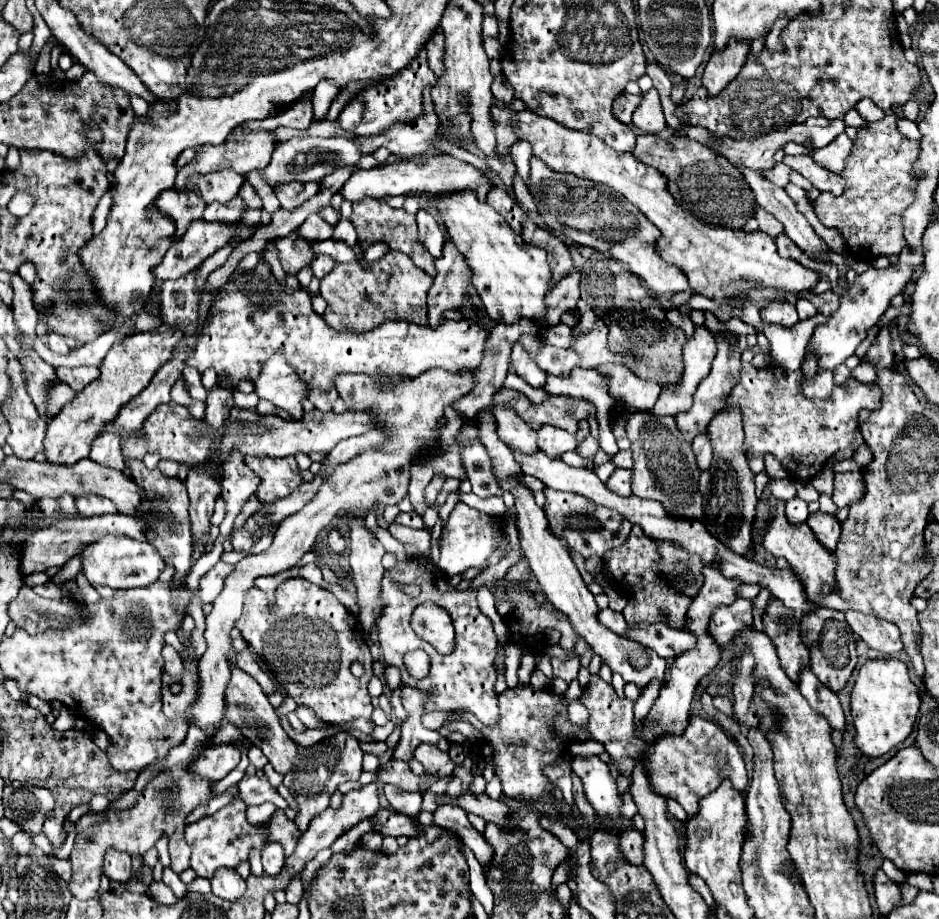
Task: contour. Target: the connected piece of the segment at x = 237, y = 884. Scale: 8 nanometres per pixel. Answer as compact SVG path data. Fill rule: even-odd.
M218 869L210 879L210 883L212 883L212 893L228 901L240 899L246 891L246 881L234 869Z

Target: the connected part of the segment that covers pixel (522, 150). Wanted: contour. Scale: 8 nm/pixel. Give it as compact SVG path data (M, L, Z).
M518 141L518 143L512 145L510 153L512 153L512 159L516 163L518 175L522 177L524 185L530 185L530 157L532 157L530 145L526 141Z

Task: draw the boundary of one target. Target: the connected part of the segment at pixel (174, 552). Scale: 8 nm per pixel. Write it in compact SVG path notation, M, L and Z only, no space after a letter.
M126 441L124 445L124 457L128 467L132 469L132 479L144 487L152 497L156 497L158 505L158 515L160 521L146 521L146 525L152 529L152 533L148 533L148 541L158 549L158 553L162 555L162 559L170 561L176 567L176 575L174 575L174 585L180 585L184 581L184 577L190 571L190 555L192 555L192 533L190 533L190 521L188 521L188 493L184 489L184 483L180 483L178 479L168 479L158 471L148 471L142 463L140 457L144 457L146 453L146 441Z

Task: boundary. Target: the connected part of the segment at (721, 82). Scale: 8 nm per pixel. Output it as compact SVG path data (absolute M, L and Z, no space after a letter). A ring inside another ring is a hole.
M732 41L728 49L722 49L722 53L712 53L702 77L702 85L710 95L718 95L728 85L728 81L732 81L740 73L748 51L750 43L740 45L738 41Z

